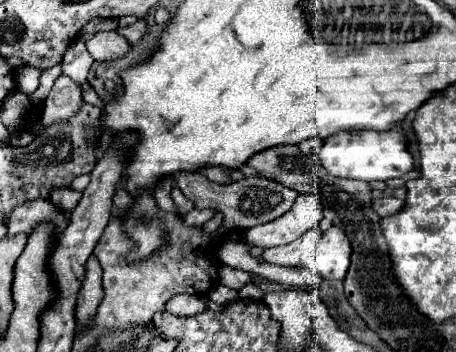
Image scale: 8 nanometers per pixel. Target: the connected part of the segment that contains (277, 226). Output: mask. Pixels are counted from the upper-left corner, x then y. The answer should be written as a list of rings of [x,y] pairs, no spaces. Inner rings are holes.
[[[300,194],[292,212],[280,216],[280,220],[272,220],[272,224],[260,224],[256,228],[248,228],[244,232],[244,242],[248,246],[254,244],[272,244],[282,246],[290,244],[306,230],[314,228],[322,218],[322,204],[314,194]]]

